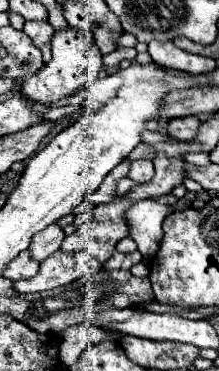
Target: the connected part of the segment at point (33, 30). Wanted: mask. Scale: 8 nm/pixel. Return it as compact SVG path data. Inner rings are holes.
M26 21L24 33L44 53L44 61L48 63L50 57L52 57L52 53L50 53L50 37L54 33L54 27L48 21Z

